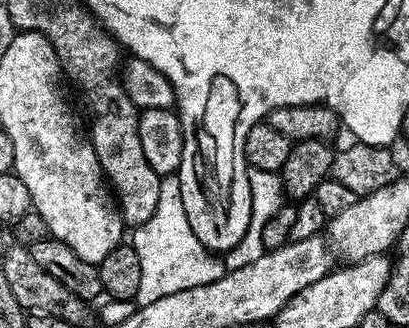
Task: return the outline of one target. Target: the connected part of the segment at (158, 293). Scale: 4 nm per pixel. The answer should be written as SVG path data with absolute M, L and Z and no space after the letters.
M250 167L248 182L250 185L250 220L248 221L248 229L244 233L244 237L240 237L240 241L236 246L231 251L225 252L226 265L224 265L218 260L221 258L207 250L196 235L192 233L192 227L188 223L187 214L184 210L184 201L181 196L178 177L173 175L161 178L160 197L157 198L156 212L149 218L148 222L133 228L131 232L132 239L130 239L130 243L136 249L137 256L140 259L140 287L134 298L139 306L151 304L153 301L158 301L171 293L182 292L184 289L195 288L197 285L211 284L212 281L216 281L227 271L235 271L244 265L252 265L252 261L256 261L264 254L262 245L264 227L284 205L285 191L282 188L281 178L273 171Z

